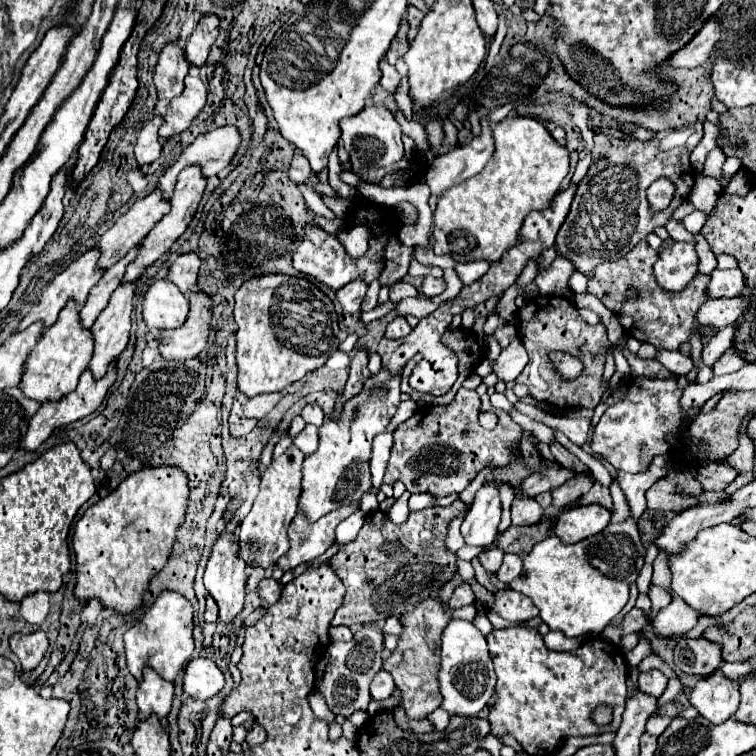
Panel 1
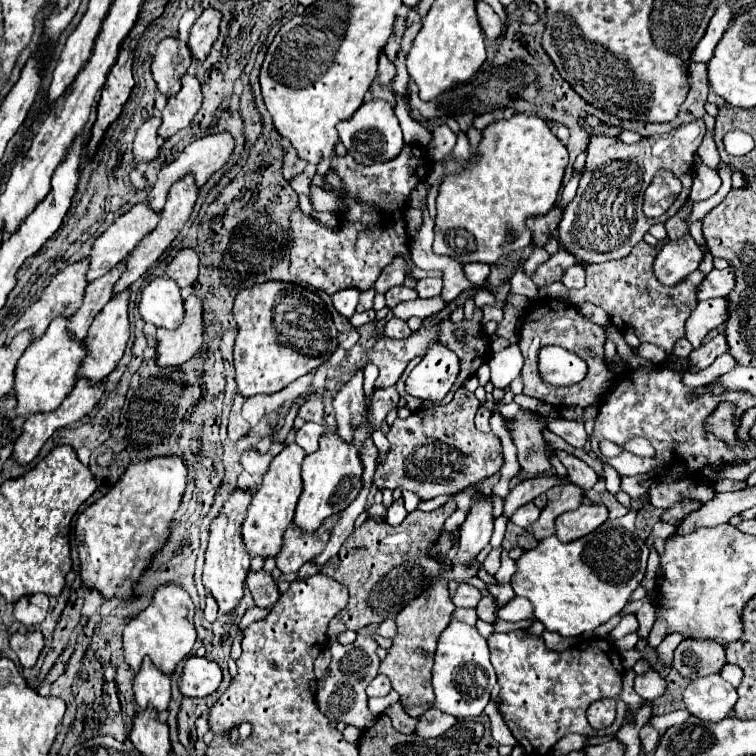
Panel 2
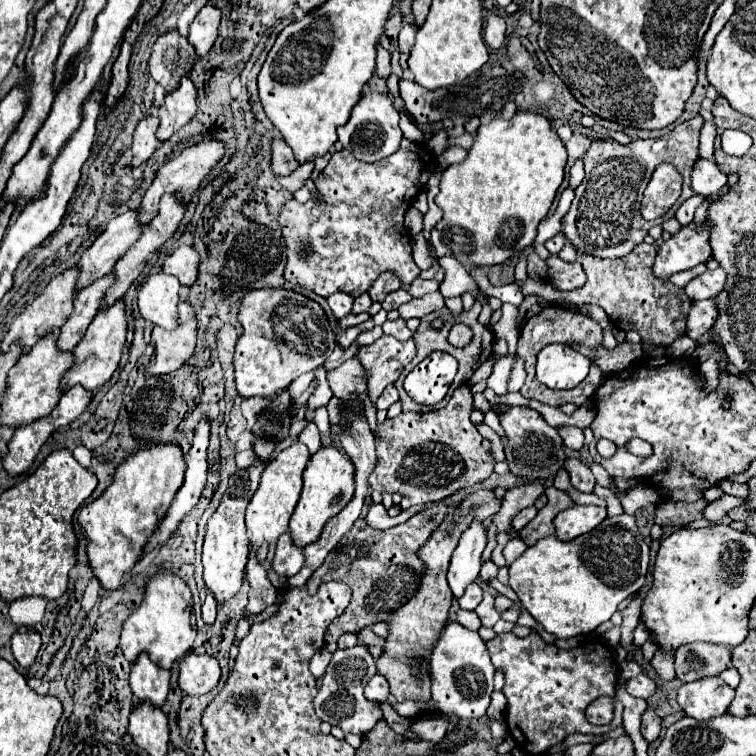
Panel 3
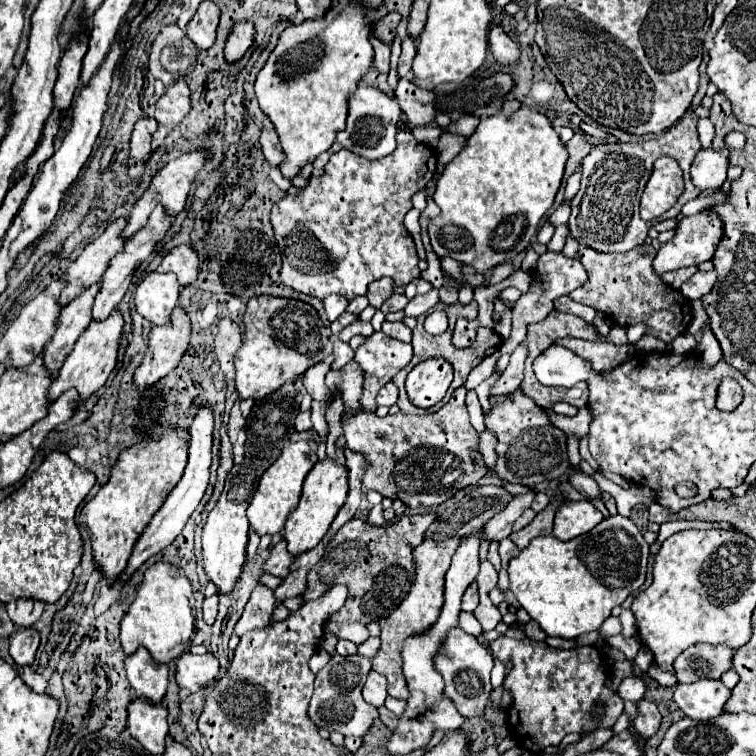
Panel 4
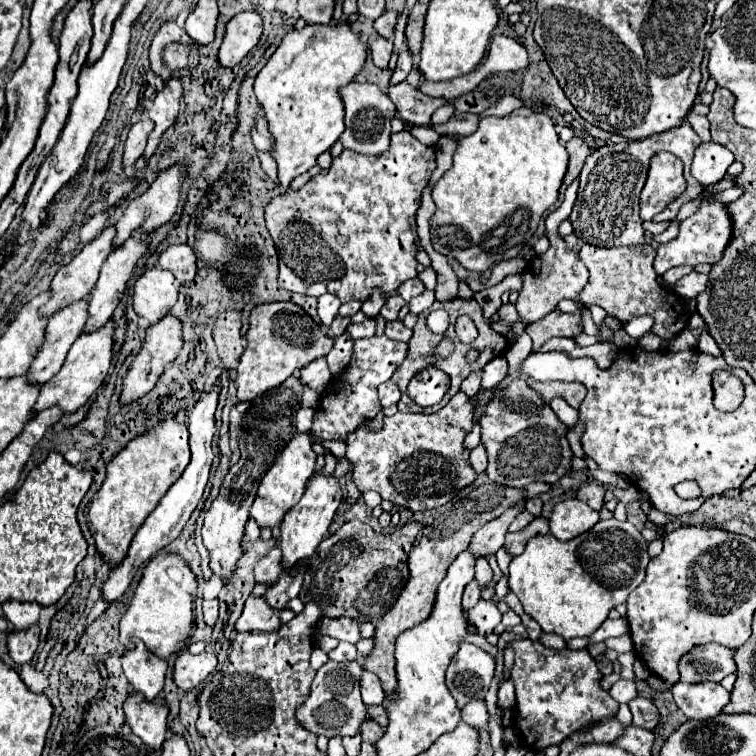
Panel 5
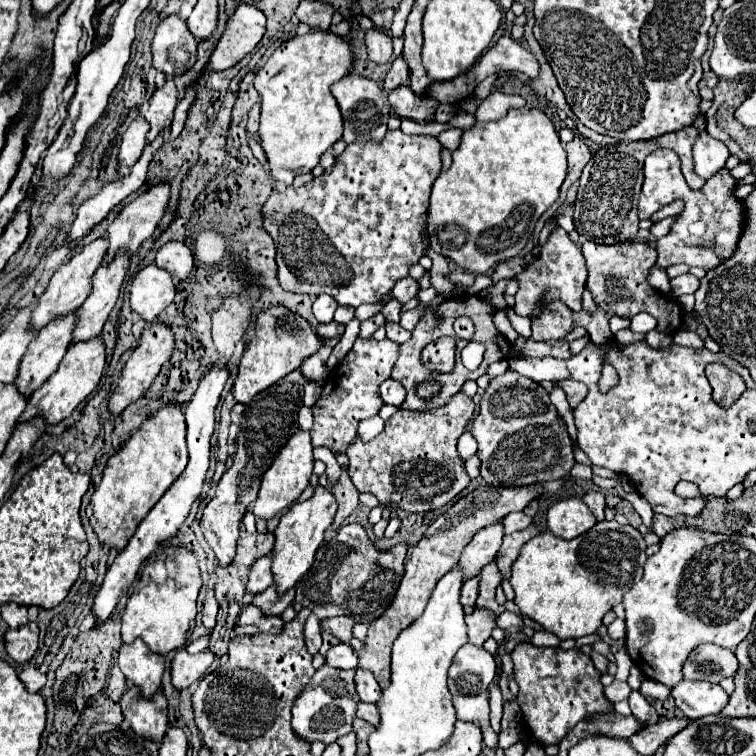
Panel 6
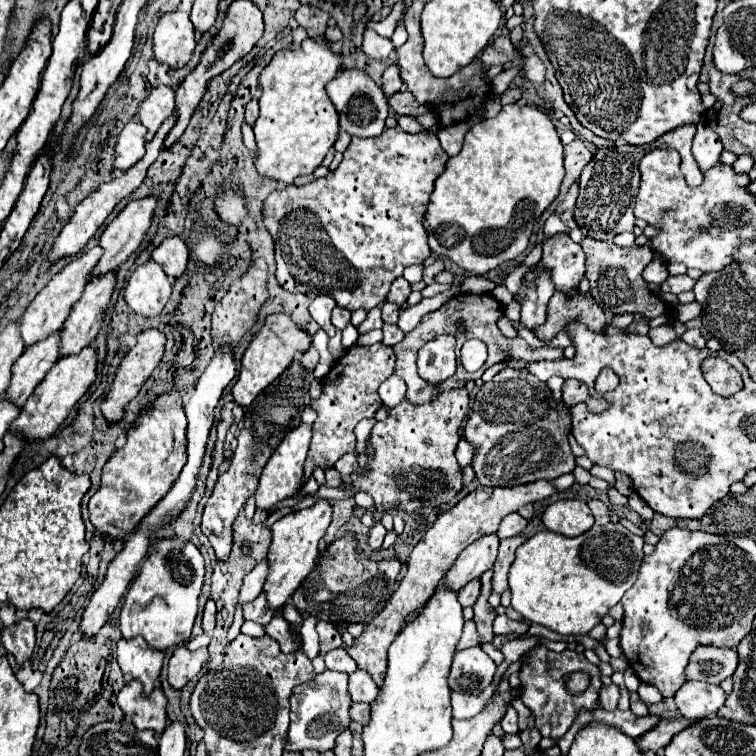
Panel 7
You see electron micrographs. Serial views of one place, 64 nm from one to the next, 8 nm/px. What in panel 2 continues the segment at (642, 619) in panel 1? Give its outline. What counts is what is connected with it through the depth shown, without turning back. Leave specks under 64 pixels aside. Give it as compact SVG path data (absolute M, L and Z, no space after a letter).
M626 614L620 623L610 632L613 641L623 638L625 635L638 631L638 622L635 614Z

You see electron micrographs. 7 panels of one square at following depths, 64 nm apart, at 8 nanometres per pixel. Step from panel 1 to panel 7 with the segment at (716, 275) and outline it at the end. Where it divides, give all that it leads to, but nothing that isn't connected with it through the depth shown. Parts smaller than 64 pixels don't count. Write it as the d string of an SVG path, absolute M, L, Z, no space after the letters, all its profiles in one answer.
M688 274L684 276L668 276L668 280L664 282L662 292L672 292L672 294L680 294L680 292L686 292L686 290L692 290L696 284L696 280L692 280Z

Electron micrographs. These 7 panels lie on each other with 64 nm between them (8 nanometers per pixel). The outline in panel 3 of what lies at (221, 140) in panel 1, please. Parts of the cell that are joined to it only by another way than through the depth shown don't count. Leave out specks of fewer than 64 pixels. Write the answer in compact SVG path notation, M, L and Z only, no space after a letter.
M206 138L194 146L188 146L186 150L182 150L182 154L170 162L166 162L158 172L156 172L156 178L154 182L150 184L150 188L146 190L144 198L142 198L142 204L140 204L140 220L142 222L150 222L156 214L158 214L158 204L160 204L160 198L164 192L182 192L182 196L186 200L192 198L192 194L200 188L200 184L206 180L206 176L210 174L210 170L222 160L226 148L224 148L224 142L216 140L216 138Z

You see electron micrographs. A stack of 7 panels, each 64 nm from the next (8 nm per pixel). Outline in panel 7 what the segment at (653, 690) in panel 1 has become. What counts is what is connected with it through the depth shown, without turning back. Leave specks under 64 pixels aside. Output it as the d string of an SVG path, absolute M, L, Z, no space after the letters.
M616 684L602 686L602 690L600 690L600 704L602 704L602 708L614 710L616 704L618 704L618 698L620 698L620 686L616 686Z

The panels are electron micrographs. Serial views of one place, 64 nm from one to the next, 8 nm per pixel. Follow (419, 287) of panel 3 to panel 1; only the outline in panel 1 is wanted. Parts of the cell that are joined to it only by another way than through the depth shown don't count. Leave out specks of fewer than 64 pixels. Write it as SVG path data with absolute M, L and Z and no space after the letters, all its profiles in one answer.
M426 276L420 290L422 290L426 296L436 296L436 294L442 294L442 292L446 290L446 282L444 282L444 278Z

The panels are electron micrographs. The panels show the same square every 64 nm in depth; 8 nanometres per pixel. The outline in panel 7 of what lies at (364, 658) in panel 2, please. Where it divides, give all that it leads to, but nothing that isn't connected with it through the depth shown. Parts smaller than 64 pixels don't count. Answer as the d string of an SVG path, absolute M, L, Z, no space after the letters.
M324 670L308 684L300 684L292 690L290 700L290 730L288 730L288 750L330 750L338 734L350 726L350 706L352 696L348 694L348 674Z

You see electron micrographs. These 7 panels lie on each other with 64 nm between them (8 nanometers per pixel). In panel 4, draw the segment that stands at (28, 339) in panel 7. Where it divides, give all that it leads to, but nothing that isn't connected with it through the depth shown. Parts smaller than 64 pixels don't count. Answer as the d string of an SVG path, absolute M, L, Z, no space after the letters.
M116 218L112 220L106 230L90 242L84 252L68 266L64 272L64 280L68 280L68 286L60 294L60 304L68 304L74 300L84 288L100 282L102 274L108 270L108 264L112 256L124 250L124 244L128 242L122 232L128 224L128 218Z

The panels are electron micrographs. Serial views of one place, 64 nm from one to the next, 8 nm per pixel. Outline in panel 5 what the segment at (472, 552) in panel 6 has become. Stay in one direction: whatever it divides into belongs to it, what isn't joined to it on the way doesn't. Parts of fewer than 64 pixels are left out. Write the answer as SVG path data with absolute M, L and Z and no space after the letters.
M526 500L516 502L514 506L510 506L502 516L498 516L496 520L490 520L488 524L484 524L472 538L470 548L472 552L476 552L476 556L488 556L494 554L502 544L504 544L504 536L508 532L508 526L512 524L512 520L526 510Z

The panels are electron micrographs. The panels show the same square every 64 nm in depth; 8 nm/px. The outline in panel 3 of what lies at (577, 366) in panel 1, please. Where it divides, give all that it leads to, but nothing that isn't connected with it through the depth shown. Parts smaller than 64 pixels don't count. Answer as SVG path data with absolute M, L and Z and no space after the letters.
M548 344L538 352L536 378L548 388L572 388L576 378L586 378L588 360L564 344Z

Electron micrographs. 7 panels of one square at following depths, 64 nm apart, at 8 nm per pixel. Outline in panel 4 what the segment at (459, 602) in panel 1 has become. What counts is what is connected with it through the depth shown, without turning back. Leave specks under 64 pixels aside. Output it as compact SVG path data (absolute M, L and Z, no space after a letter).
M472 582L468 586L468 590L464 592L464 598L462 598L462 610L464 612L474 612L474 608L478 606L478 584Z

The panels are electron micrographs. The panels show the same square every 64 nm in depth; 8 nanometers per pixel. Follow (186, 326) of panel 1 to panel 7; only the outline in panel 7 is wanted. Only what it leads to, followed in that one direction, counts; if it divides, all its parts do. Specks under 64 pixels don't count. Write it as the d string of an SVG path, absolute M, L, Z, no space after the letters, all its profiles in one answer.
M144 330L138 334L136 338L136 346L126 354L126 358L120 362L118 370L116 370L116 378L114 378L114 384L110 388L110 392L106 394L106 400L102 402L102 414L110 420L110 422L118 422L122 420L122 414L124 414L124 408L126 404L138 396L140 388L146 384L146 380L152 376L152 372L156 370L156 366L162 362L162 356L164 356L164 350L166 350L166 334L160 332L160 330Z

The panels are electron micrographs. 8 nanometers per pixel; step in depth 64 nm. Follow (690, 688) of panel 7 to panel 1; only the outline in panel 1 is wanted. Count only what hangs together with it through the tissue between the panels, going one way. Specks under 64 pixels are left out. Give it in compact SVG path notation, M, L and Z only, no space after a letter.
M714 672L694 686L690 694L690 704L706 720L710 720L712 724L720 724L736 714L740 692L734 682L724 678L720 672Z

